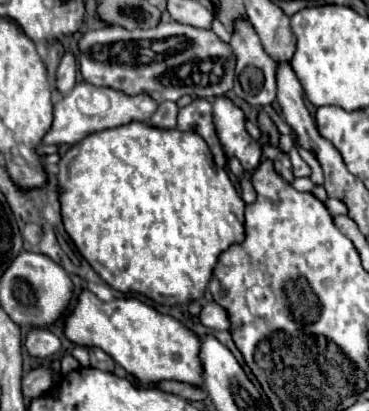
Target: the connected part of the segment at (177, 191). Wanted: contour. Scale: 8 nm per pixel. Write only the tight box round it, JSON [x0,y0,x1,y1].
[59,122,245,306]

